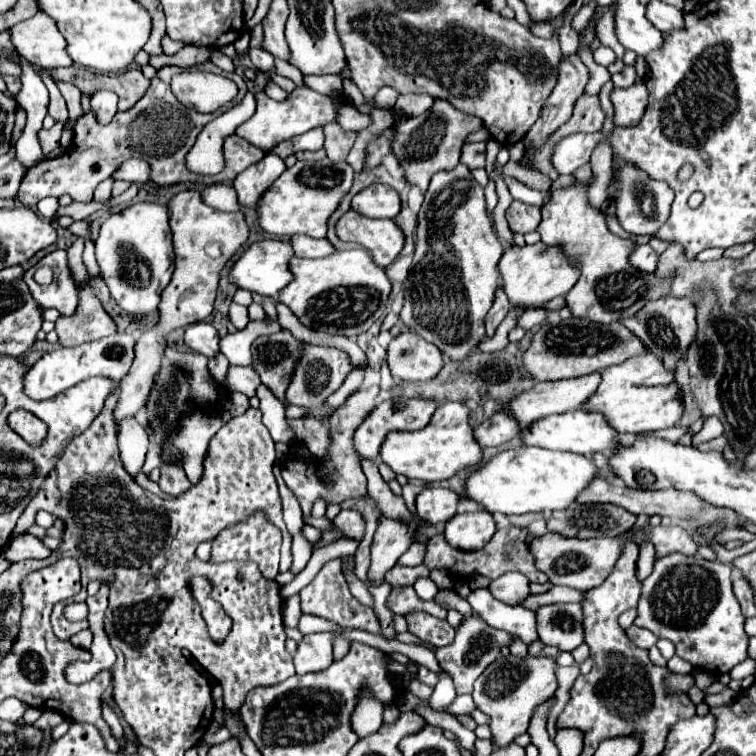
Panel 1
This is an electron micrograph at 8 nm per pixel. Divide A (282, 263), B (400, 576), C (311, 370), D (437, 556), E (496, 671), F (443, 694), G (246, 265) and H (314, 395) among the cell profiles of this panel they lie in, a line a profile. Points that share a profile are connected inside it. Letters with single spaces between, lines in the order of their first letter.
A G
B
C H
D
E
F

